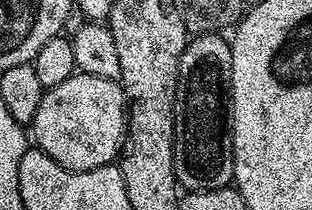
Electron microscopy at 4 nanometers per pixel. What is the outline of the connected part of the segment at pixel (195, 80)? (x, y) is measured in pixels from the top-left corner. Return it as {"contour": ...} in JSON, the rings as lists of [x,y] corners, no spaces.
{"contour":[[[220,34],[193,35],[178,66],[174,102],[174,174],[181,189],[201,192],[227,188],[233,183],[231,90],[231,43]]]}

